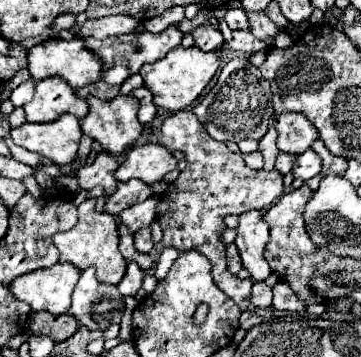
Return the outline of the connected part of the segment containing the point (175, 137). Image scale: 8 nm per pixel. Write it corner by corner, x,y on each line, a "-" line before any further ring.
190,109
178,111
164,119
162,123
162,145
168,149
180,149
186,155
186,169
180,177
170,183
164,193
158,195
156,219
164,229
162,247
174,247
180,253
196,249
208,257
212,263
212,275
216,285
236,301
236,305
246,311
250,305
250,279
238,279
230,275
226,267
226,245
220,241
226,231
224,217
230,213
244,213
248,209
266,209
270,207
284,191
282,175
272,171
252,171
242,155
232,153
226,143
214,141
202,123
194,117

